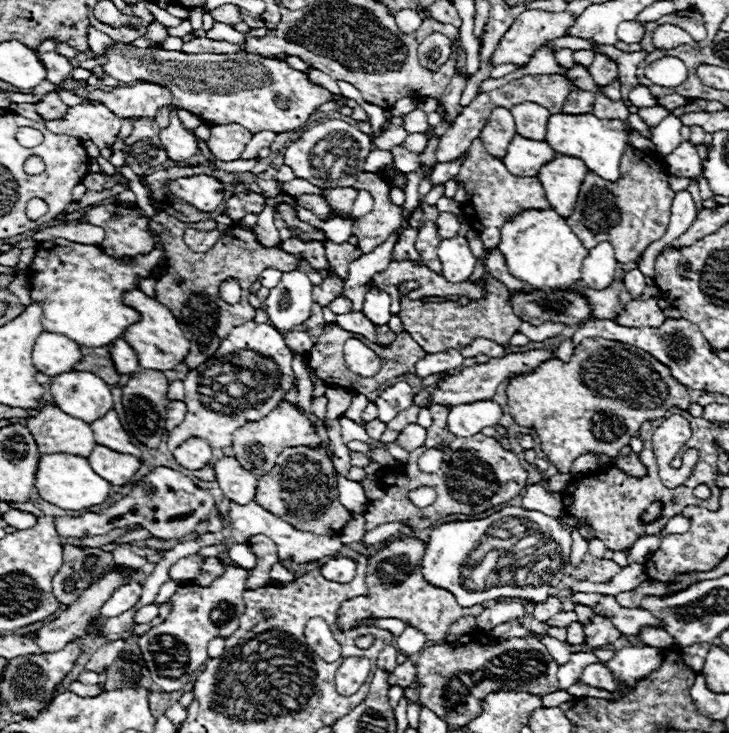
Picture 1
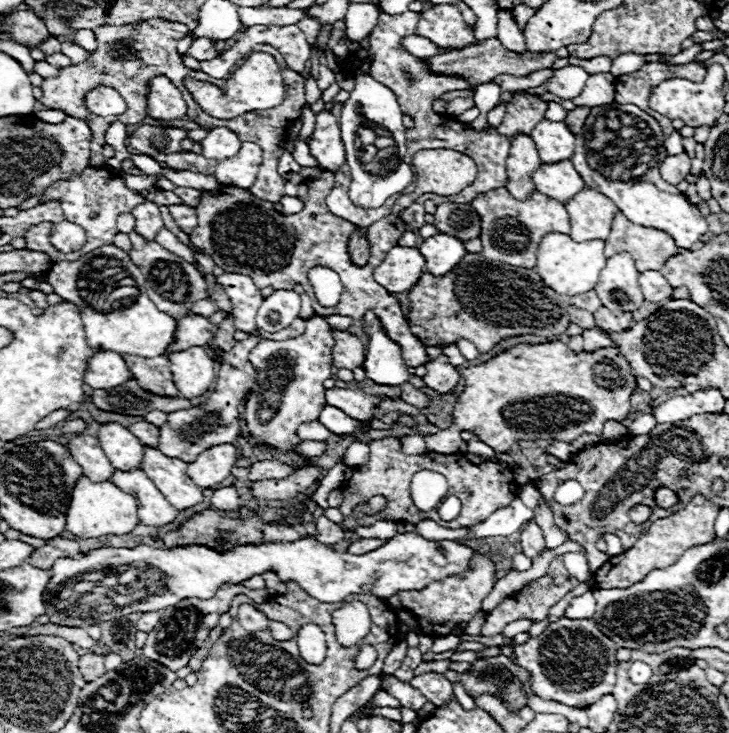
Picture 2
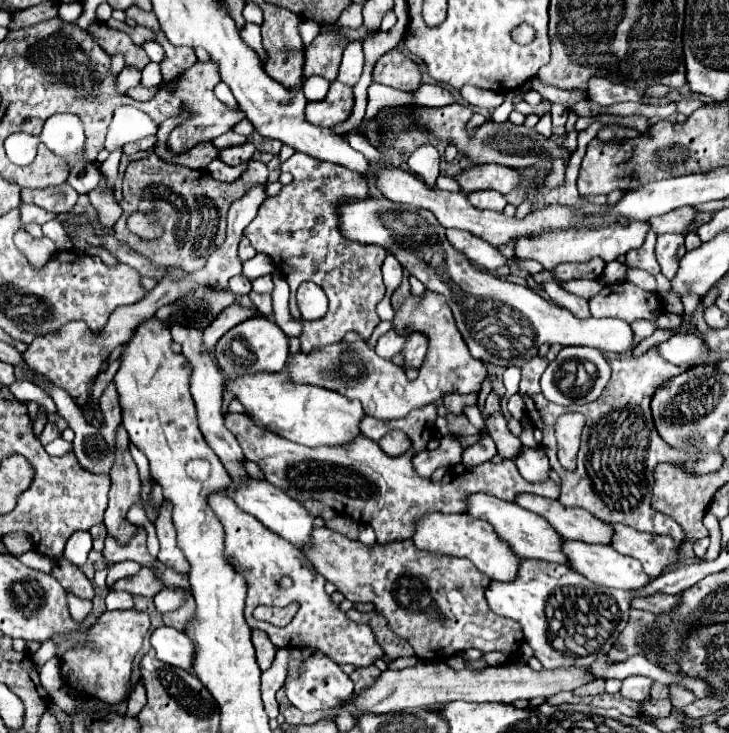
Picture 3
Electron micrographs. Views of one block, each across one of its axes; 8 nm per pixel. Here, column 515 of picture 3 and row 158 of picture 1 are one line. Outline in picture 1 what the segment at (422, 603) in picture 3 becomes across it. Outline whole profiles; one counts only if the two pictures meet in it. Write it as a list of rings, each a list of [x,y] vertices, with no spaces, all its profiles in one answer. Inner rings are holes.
[[[626,146],[620,158],[620,178],[616,182],[602,180],[596,172],[588,170],[584,184],[574,206],[574,212],[566,218],[572,232],[580,236],[586,248],[594,248],[600,240],[608,240],[614,246],[616,260],[622,264],[636,262],[644,248],[660,240],[670,222],[674,192],[668,186],[668,172],[664,164],[632,146]]]

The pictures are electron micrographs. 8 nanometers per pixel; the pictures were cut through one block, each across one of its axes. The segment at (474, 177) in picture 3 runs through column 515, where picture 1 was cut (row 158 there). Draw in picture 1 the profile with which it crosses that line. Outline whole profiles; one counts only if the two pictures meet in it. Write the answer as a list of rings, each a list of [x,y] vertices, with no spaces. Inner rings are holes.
[[[172,116],[170,126],[160,132],[160,140],[168,158],[174,162],[184,162],[198,152],[194,132],[186,130],[178,120],[178,116]]]

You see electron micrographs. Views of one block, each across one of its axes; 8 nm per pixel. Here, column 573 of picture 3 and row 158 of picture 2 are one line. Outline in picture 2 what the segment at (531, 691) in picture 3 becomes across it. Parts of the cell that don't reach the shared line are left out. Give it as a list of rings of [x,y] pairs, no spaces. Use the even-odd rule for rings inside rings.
[[[686,152],[668,156],[664,164],[660,164],[660,174],[670,184],[680,184],[690,172],[690,156]]]

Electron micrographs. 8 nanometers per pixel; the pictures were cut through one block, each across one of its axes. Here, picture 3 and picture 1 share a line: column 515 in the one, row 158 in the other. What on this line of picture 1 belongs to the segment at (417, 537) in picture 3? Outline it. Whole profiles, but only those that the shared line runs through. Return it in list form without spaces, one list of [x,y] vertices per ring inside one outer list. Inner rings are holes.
[[[560,154],[538,170],[538,180],[542,182],[546,198],[560,216],[566,218],[572,212],[586,170],[582,160]]]

